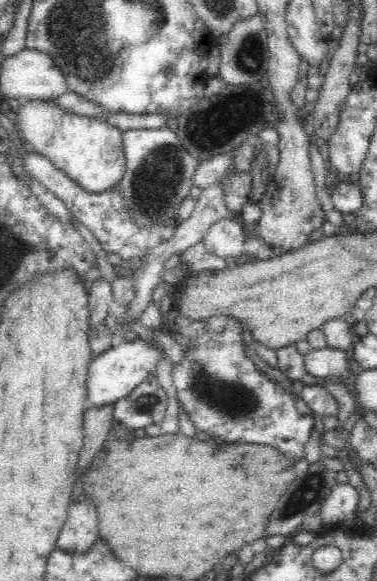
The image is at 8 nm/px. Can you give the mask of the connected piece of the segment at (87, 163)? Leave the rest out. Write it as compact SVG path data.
M53 100L32 101L20 107L17 111L19 130L25 137L25 142L33 144L33 150L45 156L58 170L74 180L81 188L93 194L101 194L109 188L113 188L120 182L126 172L126 157L123 148L123 131L116 126L111 126L101 118L79 116L58 108Z

